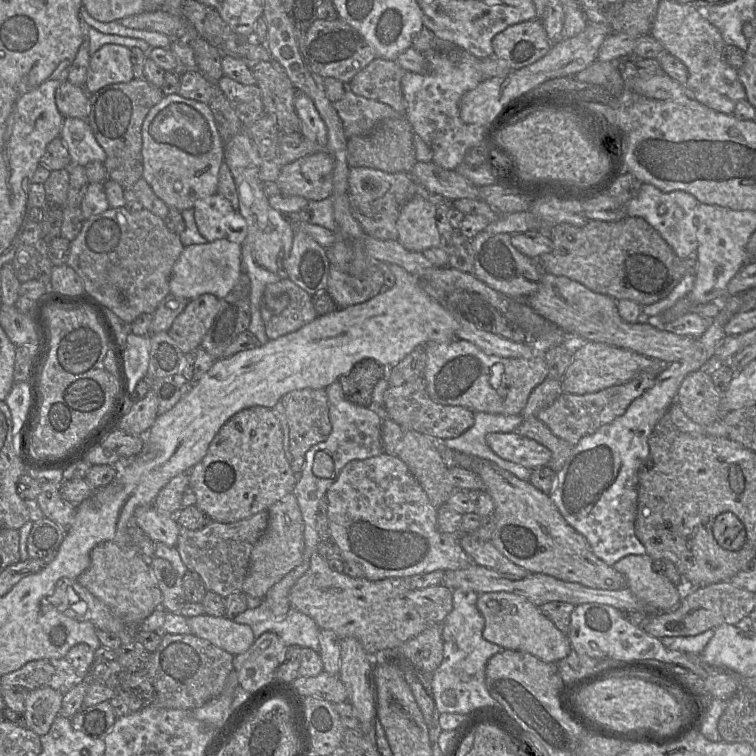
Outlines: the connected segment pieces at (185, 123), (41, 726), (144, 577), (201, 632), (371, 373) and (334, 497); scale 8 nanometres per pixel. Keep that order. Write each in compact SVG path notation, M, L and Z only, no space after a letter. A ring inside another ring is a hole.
M165 95L151 108L142 125L142 178L169 208L180 211L193 208L198 200L217 193L219 171L224 162L224 143L216 127L209 104L182 97Z
M39 687L29 691L25 701L27 727L40 737L47 734L59 714L63 695L51 687Z
M113 541L98 544L91 551L91 564L77 581L102 601L128 628L137 628L162 606L163 596L149 560L135 546L120 546Z
M203 614L186 619L190 634L208 640L233 656L246 652L255 641L250 626L236 623L226 616Z
M364 359L339 377L345 398L356 405L370 407L376 384L385 376L385 367L373 359Z
M382 453L349 462L329 487L328 521L333 541L343 560L361 564L364 577L377 581L385 578L411 578L433 571L454 571L476 565L459 544L458 534L443 533L438 528L438 510L429 501L417 479L397 456Z

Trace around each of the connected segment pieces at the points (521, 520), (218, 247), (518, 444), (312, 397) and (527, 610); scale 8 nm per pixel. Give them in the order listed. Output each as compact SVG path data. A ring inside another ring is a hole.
M443 449L443 452L449 467L470 470L482 479L485 491L494 502L496 527L490 541L510 561L529 573L549 575L588 588L627 588L625 576L595 556L584 536L566 522L549 495L489 460L449 449Z
M227 239L184 247L175 262L169 279L169 291L177 297L193 300L203 294L223 299L231 293L242 273L241 245Z
M515 432L489 433L485 440L497 456L529 470L547 467L552 457L548 448Z
M304 388L287 393L281 398L289 427L289 448L293 456L290 464L294 473L304 467L306 452L314 445L325 441L331 433L328 396L325 389Z
M488 592L480 594L477 599L477 608L485 620L482 632L484 639L499 645L503 649L526 652L544 662L554 663L557 663L568 656L572 649L567 634L561 632L546 616L542 614L539 607L523 596L508 592Z

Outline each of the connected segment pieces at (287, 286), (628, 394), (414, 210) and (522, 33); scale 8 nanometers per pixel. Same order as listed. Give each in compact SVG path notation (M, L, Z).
M287 276L269 284L264 293L266 302L280 294L288 294L290 298L289 305L280 313L275 313L268 305L260 308L265 331L270 340L295 332L319 316L312 304L312 295Z
M642 373L624 384L594 393L584 395L562 393L551 406L542 409L536 418L542 421L555 436L575 447L581 438L595 433L603 425L623 415L635 399L655 384L656 378Z
M416 194L401 209L397 220L398 241L407 250L423 252L441 246L436 224L437 207Z
M534 19L509 26L492 39L494 57L519 70L544 57L551 49L541 20Z

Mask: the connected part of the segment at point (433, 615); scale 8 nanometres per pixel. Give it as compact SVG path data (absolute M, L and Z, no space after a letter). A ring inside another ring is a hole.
M444 585L412 589L408 600L429 624L441 624L453 609L452 590Z

